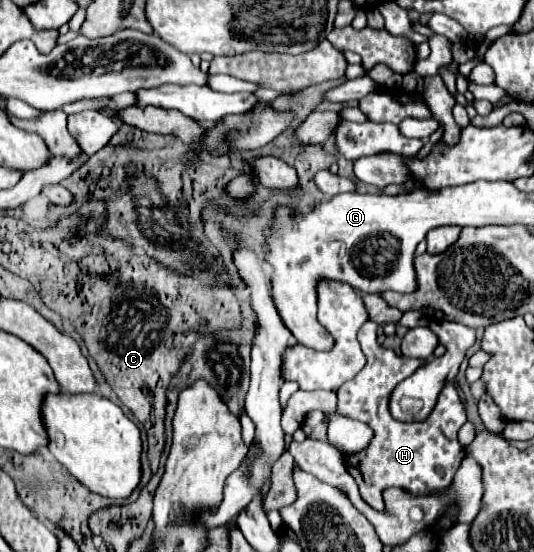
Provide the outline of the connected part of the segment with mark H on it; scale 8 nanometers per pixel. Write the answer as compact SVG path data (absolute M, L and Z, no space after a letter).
M365 322L359 332L359 342L361 348L367 356L367 366L351 380L345 382L345 386L339 388L339 412L361 420L369 424L375 432L371 444L355 454L355 460L359 460L359 490L361 496L367 504L371 504L377 510L383 510L383 490L397 486L405 488L417 496L427 496L427 494L441 494L453 484L453 476L465 456L463 446L457 440L459 428L467 422L465 418L465 408L461 404L461 398L455 390L453 384L447 384L443 392L439 394L435 410L429 414L427 420L423 422L397 422L391 418L387 404L389 404L389 394L391 390L409 374L413 374L423 360L415 358L405 358L395 354L393 350L387 350L377 344L377 322Z

